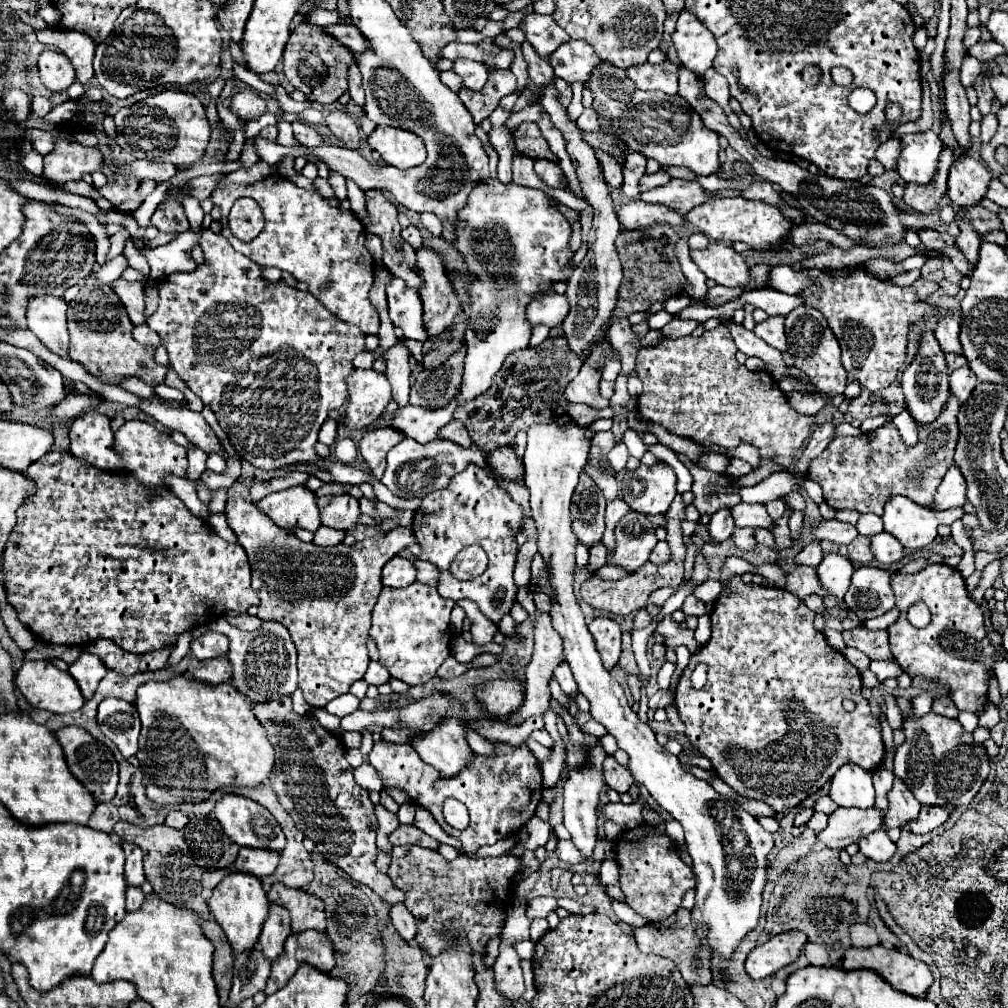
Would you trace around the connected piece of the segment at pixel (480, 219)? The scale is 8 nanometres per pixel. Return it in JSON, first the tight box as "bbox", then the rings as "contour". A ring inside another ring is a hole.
{"bbox":[390,179,572,443],"contour":[[[486,179],[470,193],[464,211],[460,211],[460,221],[462,223],[456,227],[456,249],[466,257],[466,271],[476,277],[476,283],[468,285],[472,311],[464,333],[468,341],[466,365],[460,395],[456,395],[448,407],[432,411],[406,405],[396,411],[390,425],[418,443],[434,441],[436,431],[452,421],[460,403],[468,403],[488,391],[492,377],[500,371],[506,355],[528,347],[532,326],[524,317],[526,306],[535,294],[550,289],[552,281],[566,281],[570,277],[570,273],[562,273],[562,269],[572,259],[572,253],[568,251],[572,231],[564,215],[552,205],[552,197],[544,191]]]}

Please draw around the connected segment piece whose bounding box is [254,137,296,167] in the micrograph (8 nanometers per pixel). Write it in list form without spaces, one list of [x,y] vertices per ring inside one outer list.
[[[256,137],[254,141],[256,141],[256,149],[258,149],[260,159],[266,161],[270,167],[274,167],[284,155],[292,155],[292,157],[296,157],[296,153],[292,153],[290,149],[280,147],[276,141],[266,141],[266,139],[260,139],[260,137]]]

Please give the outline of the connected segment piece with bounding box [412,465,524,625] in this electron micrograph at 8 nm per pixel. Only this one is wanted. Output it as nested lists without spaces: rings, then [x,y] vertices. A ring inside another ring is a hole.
[[[468,465],[462,473],[454,475],[452,477],[452,483],[448,483],[448,487],[440,489],[440,491],[434,491],[432,495],[426,495],[422,499],[422,505],[420,509],[416,511],[414,515],[414,523],[412,523],[412,531],[422,547],[422,553],[418,555],[418,559],[426,559],[434,565],[440,567],[442,575],[440,575],[440,583],[438,583],[438,593],[442,597],[448,597],[448,599],[454,599],[454,601],[460,601],[460,599],[470,599],[470,601],[476,601],[480,605],[480,611],[498,625],[500,617],[504,613],[510,611],[512,603],[516,601],[516,585],[514,585],[514,579],[512,579],[512,573],[514,573],[514,565],[516,565],[516,555],[518,555],[518,543],[516,543],[516,531],[522,529],[522,507],[518,503],[514,503],[510,499],[510,495],[500,489],[498,481],[492,479],[490,473],[486,471],[480,471],[480,467],[476,465]],[[468,545],[480,545],[486,555],[488,555],[488,569],[480,575],[480,577],[474,577],[470,583],[462,583],[460,579],[456,579],[452,573],[450,573],[450,565],[454,561],[454,557]]]

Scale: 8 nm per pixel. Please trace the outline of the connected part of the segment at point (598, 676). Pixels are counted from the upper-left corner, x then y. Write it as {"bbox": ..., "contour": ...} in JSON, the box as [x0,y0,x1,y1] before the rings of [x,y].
{"bbox":[524,415,774,983],"contour":[[[552,415],[552,419],[548,419],[548,423],[538,423],[536,427],[528,429],[528,447],[524,453],[524,469],[526,469],[526,485],[530,491],[530,509],[532,509],[532,517],[536,521],[538,527],[538,551],[542,553],[546,567],[550,571],[550,585],[554,589],[554,599],[552,599],[552,609],[550,609],[550,617],[552,617],[552,627],[560,633],[562,641],[564,641],[564,657],[566,663],[570,665],[574,679],[578,683],[578,689],[582,691],[582,695],[590,701],[590,715],[602,723],[606,727],[606,731],[610,735],[616,737],[618,747],[624,749],[630,755],[630,773],[634,777],[634,781],[638,781],[640,785],[644,785],[650,795],[656,799],[656,803],[668,811],[682,827],[686,833],[686,845],[688,845],[688,853],[692,857],[692,869],[696,873],[696,905],[692,909],[692,919],[698,923],[706,923],[710,933],[708,933],[708,943],[710,943],[710,951],[712,951],[712,973],[714,979],[720,979],[722,983],[726,981],[722,969],[726,967],[726,959],[732,955],[732,951],[736,949],[736,945],[740,943],[740,939],[752,931],[758,923],[760,917],[760,905],[762,905],[762,889],[766,883],[766,855],[768,851],[774,847],[774,839],[768,831],[764,831],[760,827],[760,823],[746,813],[740,805],[736,805],[734,801],[730,801],[728,797],[720,795],[708,781],[694,777],[692,773],[684,771],[678,763],[678,757],[674,757],[672,753],[668,753],[658,741],[656,741],[656,733],[650,729],[650,725],[646,725],[644,721],[638,719],[638,715],[632,711],[632,707],[628,705],[628,699],[624,695],[622,685],[610,677],[610,673],[604,669],[600,655],[594,647],[594,639],[586,627],[584,615],[578,607],[576,595],[572,591],[572,571],[574,571],[574,547],[578,543],[576,535],[572,533],[570,527],[570,499],[572,493],[576,489],[578,483],[578,475],[582,473],[586,459],[588,459],[588,451],[590,451],[590,439],[586,435],[586,427],[574,423],[574,421],[560,421],[562,415]]]}

